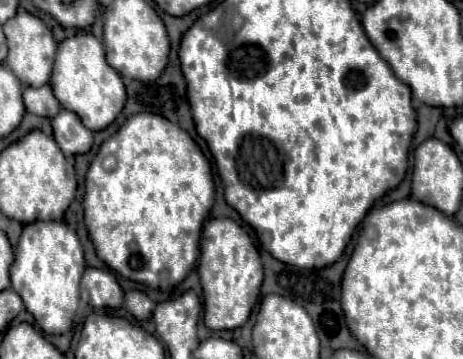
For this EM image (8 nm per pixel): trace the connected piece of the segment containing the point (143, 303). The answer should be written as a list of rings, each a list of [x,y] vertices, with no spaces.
[[[130,290],[126,292],[126,310],[136,318],[136,320],[148,320],[152,316],[152,310],[154,310],[156,302],[140,292],[140,290]]]

